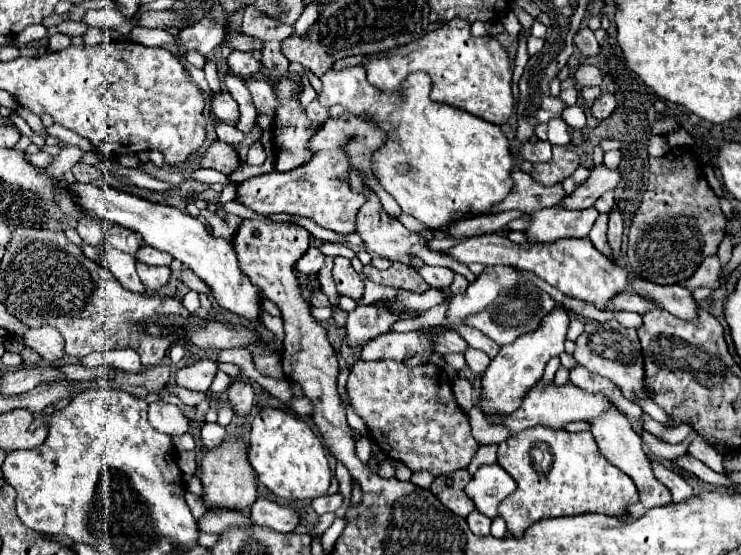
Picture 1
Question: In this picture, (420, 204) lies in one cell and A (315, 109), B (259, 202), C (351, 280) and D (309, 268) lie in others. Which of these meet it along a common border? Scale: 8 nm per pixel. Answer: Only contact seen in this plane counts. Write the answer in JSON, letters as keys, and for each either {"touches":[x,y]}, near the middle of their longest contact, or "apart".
{"A":{"touches":[321,105]},"B":{"touches":[381,127]},"C":"apart","D":"apart"}

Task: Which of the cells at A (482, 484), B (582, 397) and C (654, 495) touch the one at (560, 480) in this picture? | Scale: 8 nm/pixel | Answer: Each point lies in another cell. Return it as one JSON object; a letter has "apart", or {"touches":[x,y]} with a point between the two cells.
{"A":{"touches":[513,479]},"B":{"touches":[538,425]},"C":{"touches":[619,469]}}

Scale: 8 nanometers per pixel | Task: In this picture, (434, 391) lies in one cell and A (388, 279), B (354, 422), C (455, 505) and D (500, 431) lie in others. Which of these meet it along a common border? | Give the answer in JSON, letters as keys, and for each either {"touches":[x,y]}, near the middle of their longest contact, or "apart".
{"A":"apart","B":{"touches":[358,415]},"C":{"touches":[451,472]},"D":{"touches":[471,429]}}

